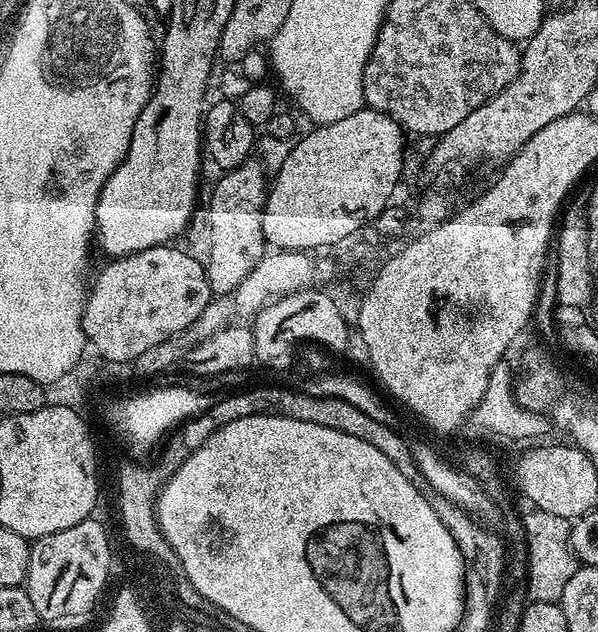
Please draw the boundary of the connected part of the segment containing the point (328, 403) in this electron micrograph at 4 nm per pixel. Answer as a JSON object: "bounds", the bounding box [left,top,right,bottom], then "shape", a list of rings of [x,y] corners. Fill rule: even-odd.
{"bounds":[182,385,424,486],"shape":[[[263,385],[260,389],[247,389],[244,393],[233,394],[232,397],[220,396],[218,403],[209,408],[209,411],[205,411],[204,414],[197,415],[195,418],[189,418],[188,421],[182,423],[184,450],[190,451],[201,447],[201,443],[206,443],[213,431],[225,427],[225,423],[233,423],[233,419],[245,419],[249,415],[277,415],[281,419],[301,419],[301,423],[317,423],[317,427],[333,427],[333,431],[345,431],[345,435],[357,435],[357,439],[365,439],[365,443],[377,447],[377,451],[381,451],[381,455],[385,455],[389,459],[389,463],[393,463],[393,467],[397,467],[397,471],[401,471],[401,475],[405,475],[405,479],[409,479],[418,486],[424,484],[421,471],[411,454],[412,446],[409,441],[407,445],[406,439],[401,435],[402,432],[391,430],[384,423],[377,423],[371,416],[365,415],[364,412],[357,410],[343,399],[324,395],[314,397],[311,393],[298,393],[295,389],[282,389],[279,385]]]}

